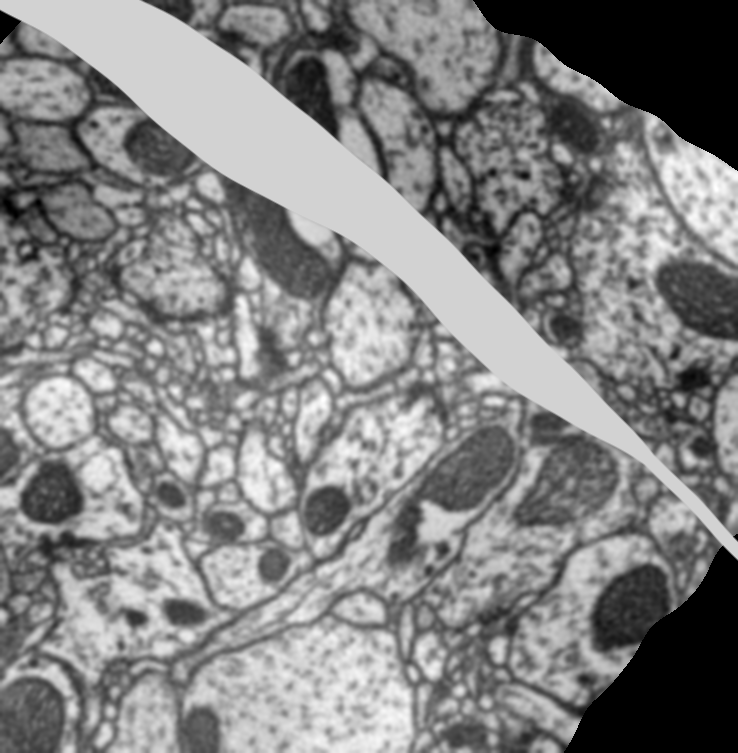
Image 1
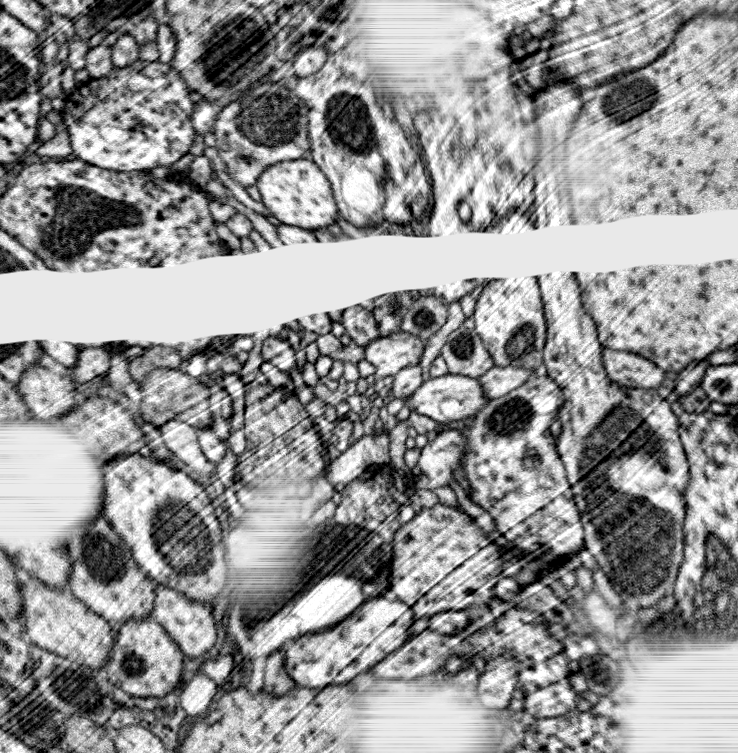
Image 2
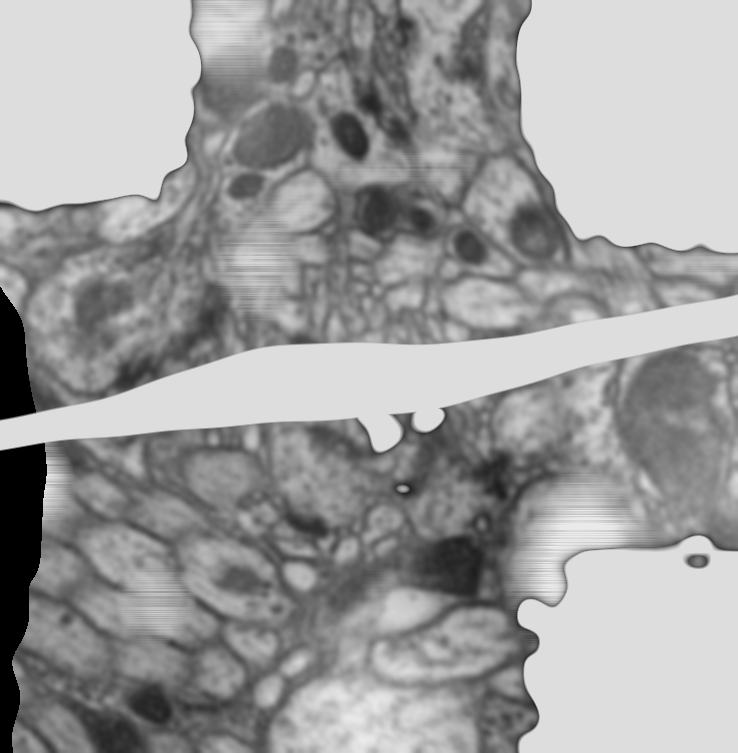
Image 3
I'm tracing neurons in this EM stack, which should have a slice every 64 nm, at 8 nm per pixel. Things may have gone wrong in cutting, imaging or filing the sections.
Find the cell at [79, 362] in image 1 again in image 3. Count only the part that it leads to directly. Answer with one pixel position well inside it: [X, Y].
[312, 249]

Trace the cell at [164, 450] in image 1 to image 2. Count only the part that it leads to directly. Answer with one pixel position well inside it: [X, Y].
[388, 356]

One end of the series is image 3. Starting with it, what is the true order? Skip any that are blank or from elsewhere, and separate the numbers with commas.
3, 2, 1

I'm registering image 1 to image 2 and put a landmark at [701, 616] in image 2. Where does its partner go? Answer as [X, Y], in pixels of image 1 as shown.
[564, 463]

